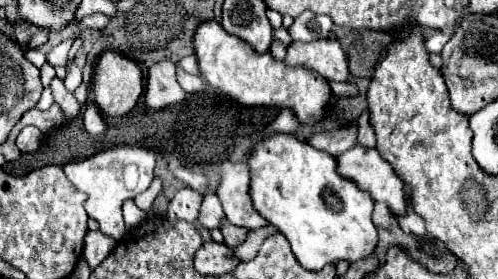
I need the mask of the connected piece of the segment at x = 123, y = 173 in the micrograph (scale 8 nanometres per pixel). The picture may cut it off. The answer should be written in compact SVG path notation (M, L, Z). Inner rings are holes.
M117 146L103 150L91 158L85 158L81 162L71 162L63 166L63 172L67 174L67 180L75 186L75 190L87 194L85 210L87 216L97 220L101 226L101 232L115 240L123 238L123 216L121 216L121 204L127 198L135 198L139 192L145 192L153 180L153 168L155 168L155 152L141 146Z

